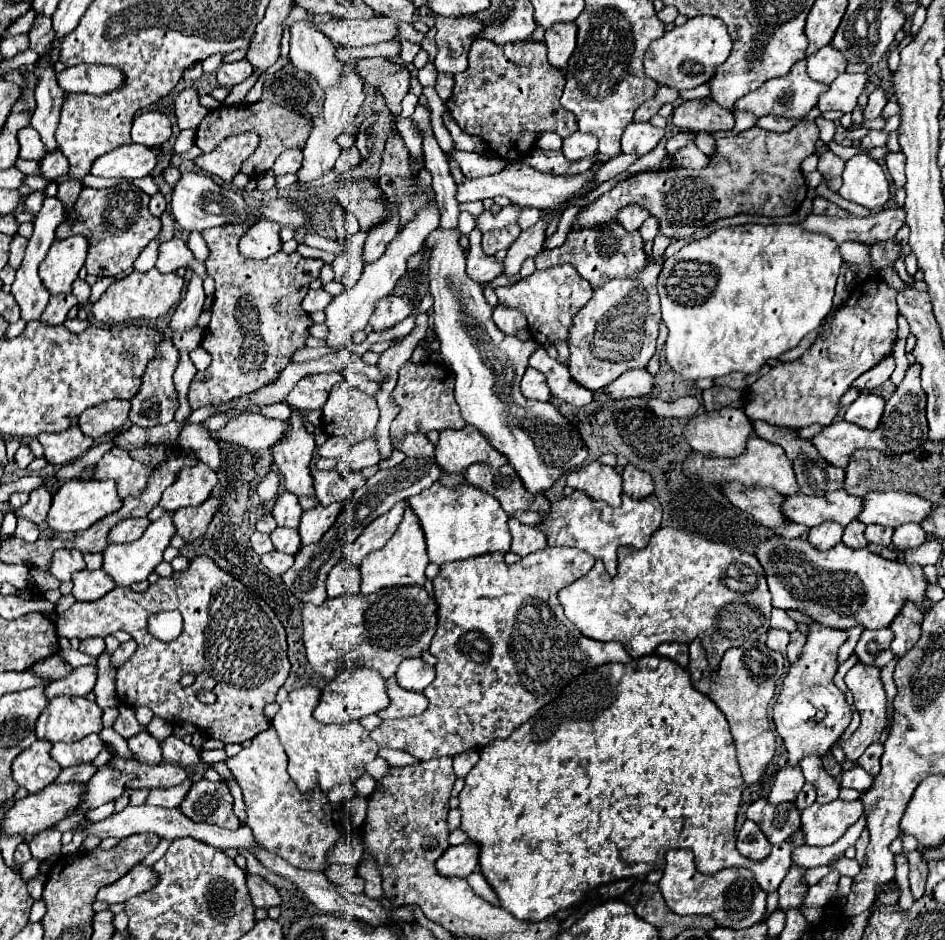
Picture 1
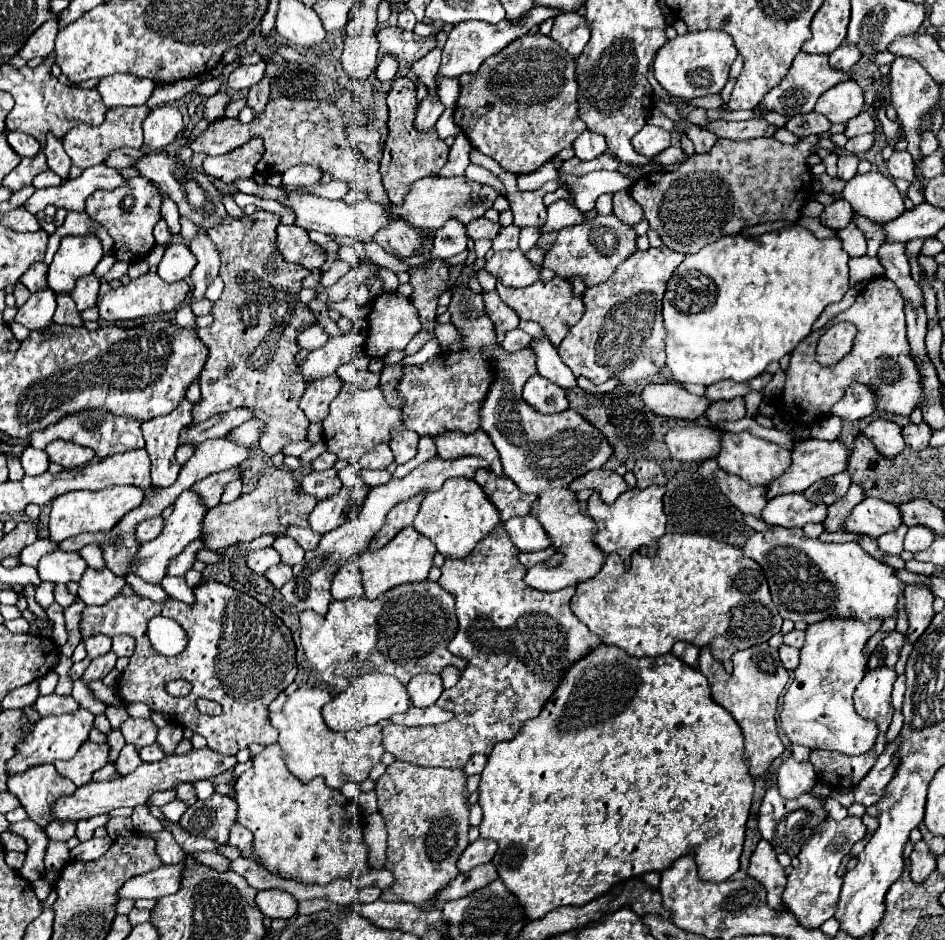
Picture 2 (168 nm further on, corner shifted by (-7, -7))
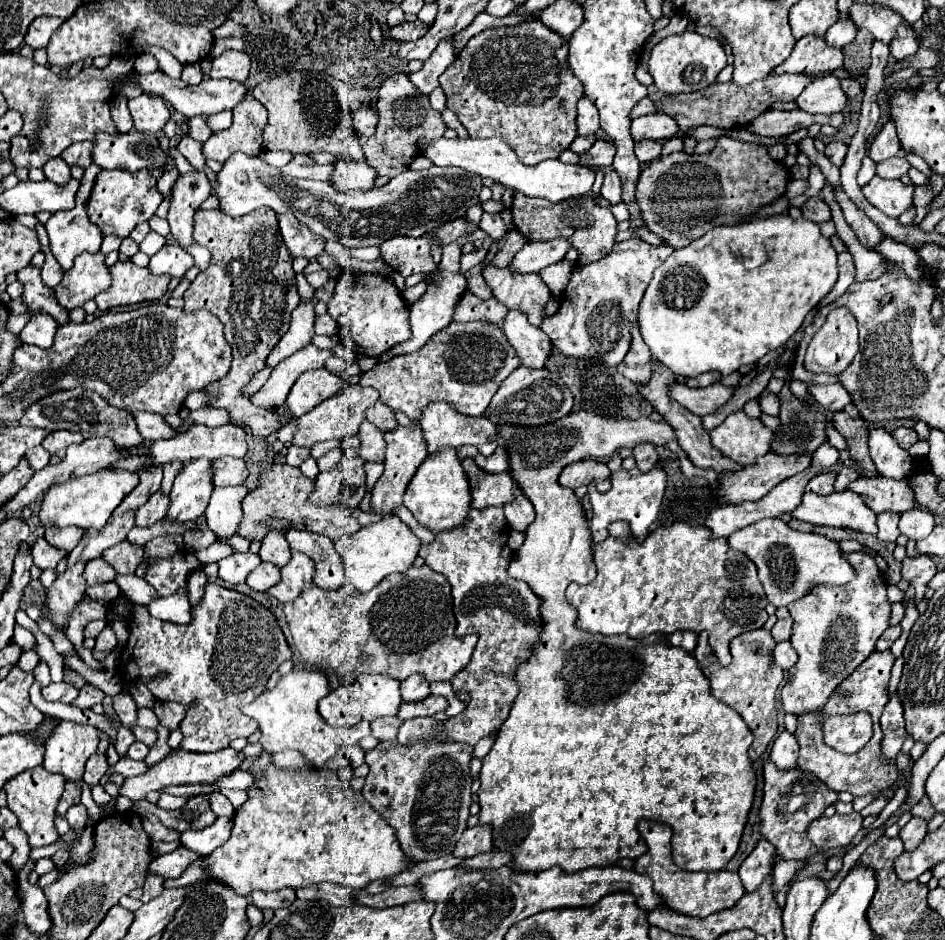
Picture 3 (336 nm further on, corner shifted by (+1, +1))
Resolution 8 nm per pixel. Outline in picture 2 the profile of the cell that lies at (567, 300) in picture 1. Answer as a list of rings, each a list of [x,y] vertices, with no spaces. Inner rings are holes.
[[[555,276],[549,282],[537,282],[537,284],[531,284],[525,288],[509,288],[503,284],[497,284],[497,292],[499,292],[501,300],[519,314],[521,320],[539,322],[555,348],[567,336],[571,326],[575,326],[581,320],[581,312],[585,312],[583,294],[573,294],[573,284],[559,276]]]

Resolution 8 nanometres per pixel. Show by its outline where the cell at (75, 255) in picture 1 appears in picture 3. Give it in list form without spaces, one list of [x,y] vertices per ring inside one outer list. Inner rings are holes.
[[[91,164],[89,168],[85,168],[85,176],[81,180],[81,186],[77,190],[77,200],[75,200],[75,208],[73,210],[65,210],[65,212],[55,212],[47,222],[45,222],[45,230],[49,234],[49,242],[51,242],[51,252],[53,256],[57,258],[57,262],[63,266],[63,270],[69,270],[73,266],[73,260],[81,254],[81,252],[89,252],[89,254],[95,254],[99,248],[101,248],[101,230],[89,220],[87,216],[87,200],[89,200],[89,194],[95,186],[95,178],[101,170]]]

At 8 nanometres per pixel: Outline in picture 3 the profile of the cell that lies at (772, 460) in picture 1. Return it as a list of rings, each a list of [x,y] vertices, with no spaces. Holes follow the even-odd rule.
[[[743,410],[733,412],[725,422],[709,432],[711,444],[733,462],[745,466],[753,464],[757,456],[769,452],[773,432],[761,424],[759,418],[749,418]]]

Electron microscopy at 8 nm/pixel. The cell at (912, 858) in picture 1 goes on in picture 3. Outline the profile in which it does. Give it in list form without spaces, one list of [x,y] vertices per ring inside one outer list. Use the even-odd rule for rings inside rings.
[[[911,818],[903,828],[901,828],[901,834],[899,838],[903,840],[905,844],[905,850],[913,850],[917,848],[917,844],[921,844],[921,840],[925,838],[927,834],[927,822],[923,818]]]

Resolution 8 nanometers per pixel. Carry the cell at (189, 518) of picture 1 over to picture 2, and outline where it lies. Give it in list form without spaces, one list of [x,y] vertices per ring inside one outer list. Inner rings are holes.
[[[267,468],[257,488],[249,494],[241,494],[235,502],[219,504],[211,508],[201,522],[201,542],[209,550],[227,548],[237,542],[251,542],[261,534],[285,534],[287,526],[307,526],[307,518],[317,500],[297,492],[293,474],[281,468]]]

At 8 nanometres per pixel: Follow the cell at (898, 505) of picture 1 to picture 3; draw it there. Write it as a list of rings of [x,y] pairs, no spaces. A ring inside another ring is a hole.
[[[805,492],[801,504],[791,512],[793,518],[815,524],[815,526],[835,526],[835,528],[853,528],[865,534],[875,536],[878,532],[875,524],[875,512],[855,492],[833,492],[829,496],[817,496]]]

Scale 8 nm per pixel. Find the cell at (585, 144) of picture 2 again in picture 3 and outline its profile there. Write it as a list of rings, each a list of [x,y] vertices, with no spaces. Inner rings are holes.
[[[583,96],[583,98],[577,102],[577,126],[579,126],[579,134],[581,134],[581,136],[599,130],[597,106],[595,106],[587,96]]]

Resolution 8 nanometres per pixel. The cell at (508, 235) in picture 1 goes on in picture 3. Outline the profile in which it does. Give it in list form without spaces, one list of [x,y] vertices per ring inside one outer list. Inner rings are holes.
[[[483,212],[481,222],[479,222],[479,228],[481,228],[483,232],[487,232],[493,240],[505,236],[505,232],[507,232],[503,218],[501,218],[499,214],[487,214],[487,212]]]

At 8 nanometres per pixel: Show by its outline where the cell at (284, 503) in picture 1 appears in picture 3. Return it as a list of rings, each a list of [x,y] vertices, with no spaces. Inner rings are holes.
[[[291,530],[285,534],[291,550],[299,550],[307,554],[315,562],[315,572],[313,572],[313,584],[317,588],[325,590],[337,590],[347,582],[345,570],[341,568],[341,558],[335,550],[335,542],[317,536],[311,532],[297,532]]]

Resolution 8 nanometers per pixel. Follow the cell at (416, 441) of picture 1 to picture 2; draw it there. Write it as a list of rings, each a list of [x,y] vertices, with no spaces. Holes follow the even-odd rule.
[[[399,428],[397,432],[393,432],[389,446],[395,454],[395,462],[405,464],[405,462],[413,460],[417,456],[417,444],[419,444],[417,432],[411,432],[407,428]]]

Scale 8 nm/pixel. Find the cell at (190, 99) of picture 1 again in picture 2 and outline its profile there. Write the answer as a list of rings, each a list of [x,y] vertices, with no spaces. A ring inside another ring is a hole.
[[[119,148],[113,150],[109,154],[109,158],[105,160],[105,164],[113,166],[113,168],[133,168],[133,164],[137,164],[147,152],[145,150],[133,150],[133,148]]]

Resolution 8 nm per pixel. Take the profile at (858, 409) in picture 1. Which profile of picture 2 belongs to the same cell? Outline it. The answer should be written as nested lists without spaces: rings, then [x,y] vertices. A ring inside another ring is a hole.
[[[873,420],[867,426],[863,426],[861,432],[875,444],[875,448],[883,456],[893,458],[897,452],[901,452],[905,448],[905,442],[903,442],[903,436],[901,436],[901,428],[895,422]]]

